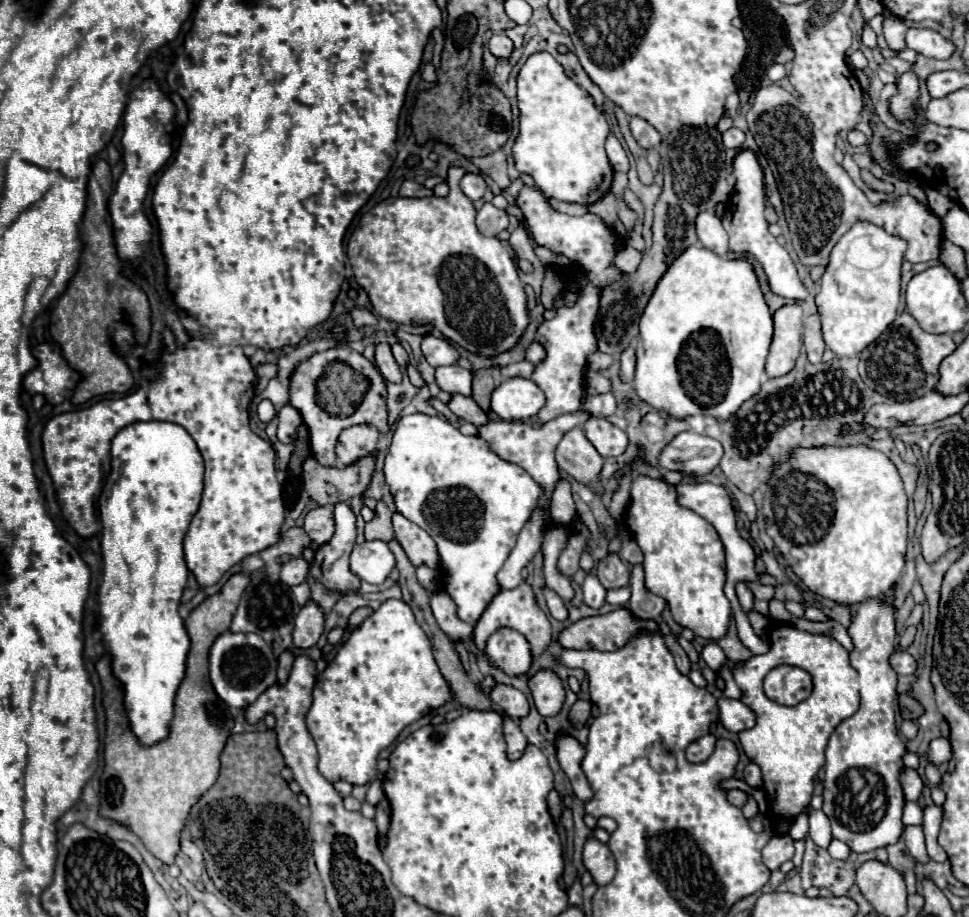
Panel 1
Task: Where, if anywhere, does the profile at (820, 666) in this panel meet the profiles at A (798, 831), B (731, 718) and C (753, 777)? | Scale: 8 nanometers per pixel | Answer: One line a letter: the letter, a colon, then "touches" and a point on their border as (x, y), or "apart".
A: touches (794, 818)
B: touches (752, 713)
C: touches (760, 771)

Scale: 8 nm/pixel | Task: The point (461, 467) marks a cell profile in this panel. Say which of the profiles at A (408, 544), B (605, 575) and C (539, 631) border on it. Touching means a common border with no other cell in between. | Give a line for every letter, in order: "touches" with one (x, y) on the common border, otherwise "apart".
A: touches (427, 534)
B: apart
C: touches (487, 606)

